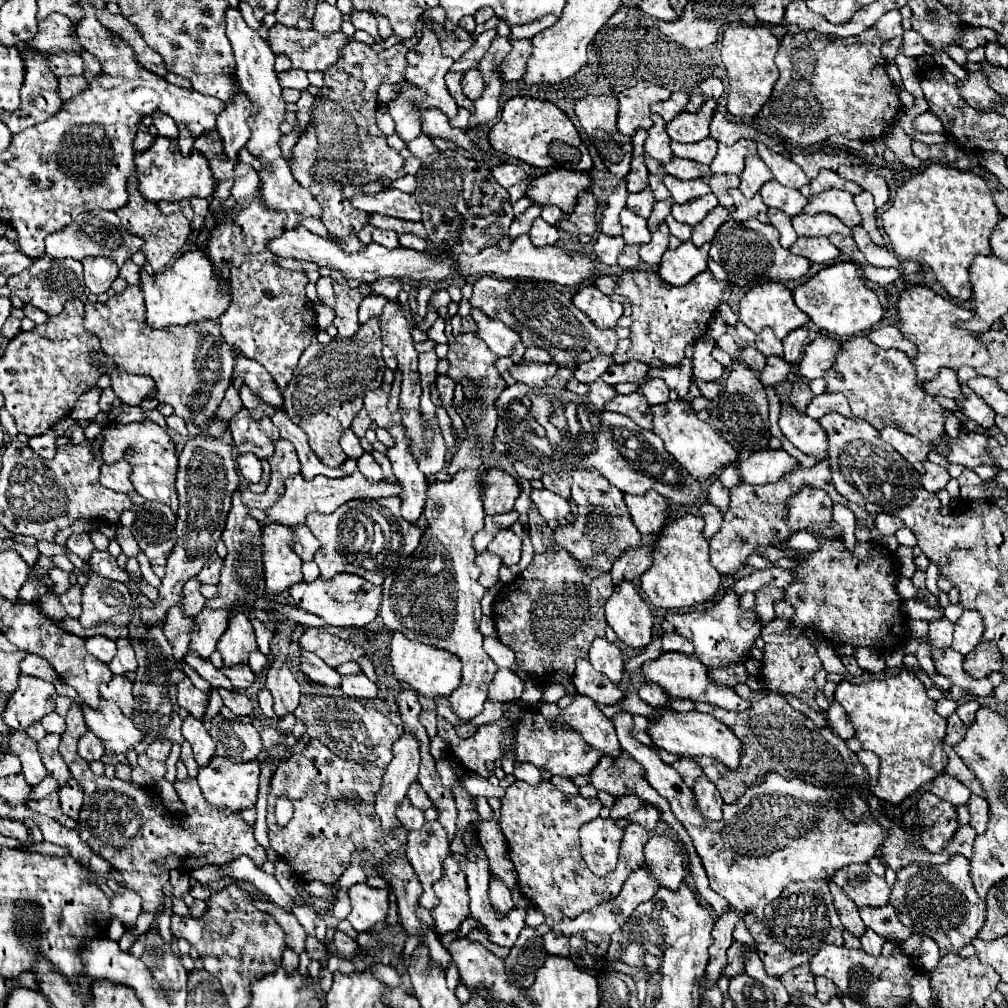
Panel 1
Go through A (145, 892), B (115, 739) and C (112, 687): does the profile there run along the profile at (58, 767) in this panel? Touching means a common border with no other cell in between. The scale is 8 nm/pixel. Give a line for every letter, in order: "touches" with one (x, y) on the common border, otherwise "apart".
A: touches (62, 757)
B: apart
C: apart

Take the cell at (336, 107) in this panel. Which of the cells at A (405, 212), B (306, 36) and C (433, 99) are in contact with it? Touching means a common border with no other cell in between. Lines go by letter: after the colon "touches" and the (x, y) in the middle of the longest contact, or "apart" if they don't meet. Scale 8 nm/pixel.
A: touches (356, 207)
B: touches (338, 58)
C: touches (406, 65)

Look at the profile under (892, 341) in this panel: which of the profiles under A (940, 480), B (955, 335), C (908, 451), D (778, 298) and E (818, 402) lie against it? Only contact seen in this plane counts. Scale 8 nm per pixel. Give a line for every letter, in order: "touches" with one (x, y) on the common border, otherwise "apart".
A: apart
B: touches (907, 339)
C: apart
D: apart
E: apart

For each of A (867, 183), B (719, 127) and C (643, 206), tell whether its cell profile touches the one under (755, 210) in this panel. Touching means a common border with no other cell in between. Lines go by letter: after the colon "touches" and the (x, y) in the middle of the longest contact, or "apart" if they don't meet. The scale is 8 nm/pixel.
A: apart
B: apart
C: apart

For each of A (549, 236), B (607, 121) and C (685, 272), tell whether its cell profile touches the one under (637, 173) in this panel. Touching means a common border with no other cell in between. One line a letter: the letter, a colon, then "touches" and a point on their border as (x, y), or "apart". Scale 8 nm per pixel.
A: apart
B: touches (631, 158)
C: apart

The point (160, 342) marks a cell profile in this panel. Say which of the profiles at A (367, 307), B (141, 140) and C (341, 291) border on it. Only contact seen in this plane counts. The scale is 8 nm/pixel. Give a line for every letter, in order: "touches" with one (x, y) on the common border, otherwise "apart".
A: apart
B: apart
C: apart

